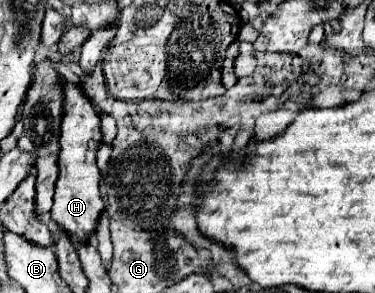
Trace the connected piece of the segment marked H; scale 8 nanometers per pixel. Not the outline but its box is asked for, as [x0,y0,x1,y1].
[51,82,105,242]

